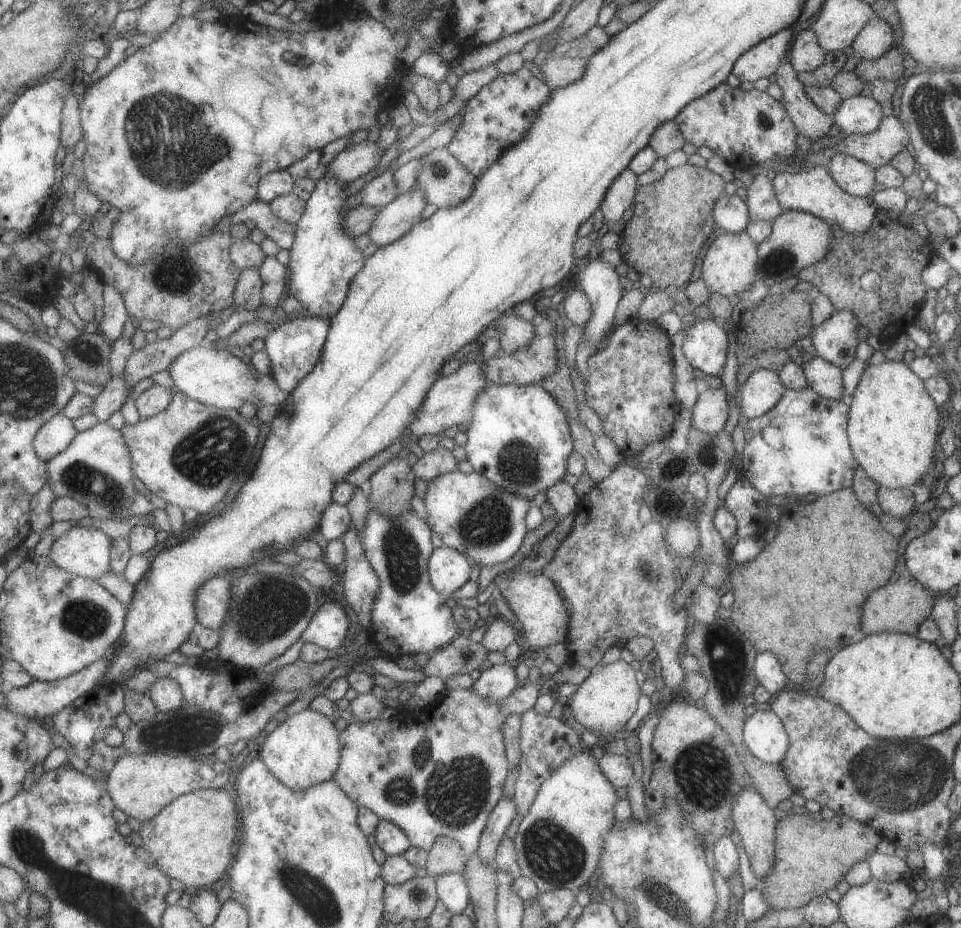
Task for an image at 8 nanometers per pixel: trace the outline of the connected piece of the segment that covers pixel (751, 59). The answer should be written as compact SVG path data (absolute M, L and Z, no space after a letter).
M785 28L761 40L737 58L732 67L733 76L740 82L752 83L771 76L784 60L791 38L793 38L793 30Z

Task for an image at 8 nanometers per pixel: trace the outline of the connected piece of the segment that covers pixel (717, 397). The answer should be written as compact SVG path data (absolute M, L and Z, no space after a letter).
M722 387L707 388L697 396L691 426L705 434L717 434L725 428L728 418L727 398Z

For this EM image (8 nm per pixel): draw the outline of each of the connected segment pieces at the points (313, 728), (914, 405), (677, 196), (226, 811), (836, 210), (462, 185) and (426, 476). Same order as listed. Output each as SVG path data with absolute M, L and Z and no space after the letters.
M306 708L281 723L267 736L259 752L265 765L289 788L307 790L315 784L333 780L341 766L341 738L335 720L329 716Z
M902 361L866 366L847 410L846 436L858 466L878 487L912 487L933 464L939 412L921 381Z
M683 164L671 168L656 182L638 186L630 219L619 233L622 262L650 278L653 289L685 286L703 242L717 226L711 218L715 202L724 195L724 182L706 167Z
M234 787L194 791L173 801L154 820L142 822L143 847L156 859L171 879L181 881L192 890L211 885L229 874L235 860L233 846L239 834L239 810Z
M825 166L804 168L796 174L775 170L771 174L771 180L773 193L783 210L799 210L811 214L849 234L863 234L871 226L877 212L877 206L871 202L871 196L855 197L846 194L837 187Z
M447 148L431 150L421 162L414 186L423 192L425 204L447 209L469 198L475 178Z
M437 447L431 452L425 452L421 458L417 458L417 462L411 467L411 470L415 477L425 482L431 482L439 474L458 471L457 460L453 458L449 450Z

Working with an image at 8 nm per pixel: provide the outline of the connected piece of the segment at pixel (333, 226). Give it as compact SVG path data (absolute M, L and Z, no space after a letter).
M327 172L318 180L317 189L307 201L306 212L297 222L295 243L289 250L289 292L303 304L305 310L319 317L333 318L337 315L343 308L355 276L365 268L368 260L355 240L345 232L347 212L356 200L353 195L347 197L347 186L347 182L341 182Z

